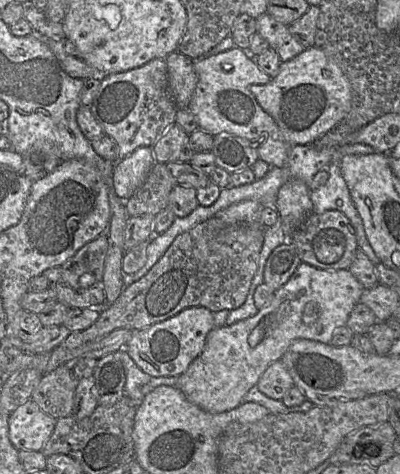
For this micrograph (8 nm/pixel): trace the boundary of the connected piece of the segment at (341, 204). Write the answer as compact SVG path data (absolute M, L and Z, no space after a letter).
M360 143L344 144L330 149L333 151L333 160L327 168L329 173L328 180L317 189L309 190L312 212L321 214L328 210L338 210L343 213L354 229L358 248L376 265L381 261L372 250L366 238L362 219L351 199L340 169L340 160L343 156L368 155L375 153L376 149Z

